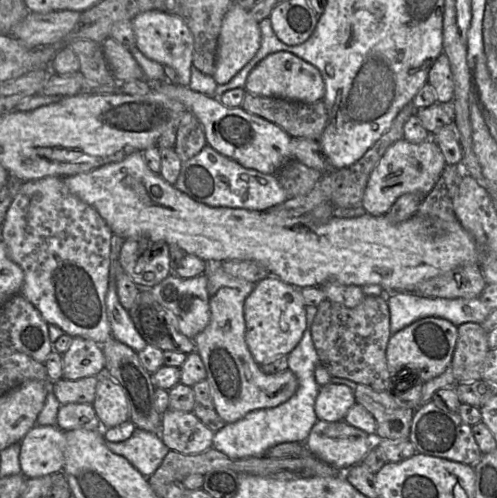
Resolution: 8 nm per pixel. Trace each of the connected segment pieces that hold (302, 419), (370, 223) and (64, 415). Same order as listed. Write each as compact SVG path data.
M306 306L306 328L298 345L287 355L288 368L297 378L298 387L295 394L286 402L274 408L258 409L249 412L242 419L226 424L214 432L212 447L223 452L231 459L246 457L264 457L265 452L278 444L305 441L318 418L314 405L321 388L315 381L314 370L320 363L312 341L311 326L317 308Z
M136 151L125 157L119 162L105 164L97 169L86 173L80 173L73 176L64 177L64 183L69 192L78 197L84 203L93 207L99 215L104 219L112 233L123 239L134 237L137 235L145 235L152 241L163 241L167 244L176 244L186 254L193 254L204 261L228 261L228 260L250 260L263 265L271 276L275 276L285 283L288 283L298 289L305 287L320 287L327 282L337 282L342 285L355 285L363 287L366 285L378 285L386 292L411 292L413 293L414 287L425 280L437 277L448 271L456 269L461 266L479 264L481 265L481 250L477 243L464 229L461 223L456 220L453 222L443 221L440 219L424 218L418 215L413 215L408 220L401 223L393 223L389 221L384 215L372 215L365 213L358 217L353 218L339 218L333 216L326 223L319 224L312 221L309 214L304 214L297 217L280 217L271 214L269 211L247 210L241 208L228 208L228 207L211 207L203 203L197 202L190 198L185 193L178 190L173 185L165 181L159 173L153 173L145 164L143 160L143 153Z
M68 403L60 406L56 426L63 431L76 429L101 430L102 427L92 404Z

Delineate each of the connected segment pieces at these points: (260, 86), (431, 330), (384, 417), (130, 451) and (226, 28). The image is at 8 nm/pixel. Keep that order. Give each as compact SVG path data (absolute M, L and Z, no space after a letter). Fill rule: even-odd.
M286 51L272 53L265 57L250 72L244 90L262 97L275 97L301 103L322 101L325 84L320 71L312 64Z
M426 317L420 319L406 328L392 334L386 348L386 359L388 370L392 379L399 374L407 374L408 370L414 375L411 385L416 382L426 383L427 381L440 376L451 365L452 357L458 338L458 328L450 321L437 317Z
M357 384L356 403L362 405L376 421L378 439L408 439L416 409L401 406L391 391L377 392L368 386Z
M136 429L125 441L106 441L106 446L115 454L126 458L146 478L158 469L170 451L161 440L159 433L141 429Z
M232 2L225 14L218 37L215 71L212 75L218 85L228 83L257 53L261 44L259 23L249 11Z

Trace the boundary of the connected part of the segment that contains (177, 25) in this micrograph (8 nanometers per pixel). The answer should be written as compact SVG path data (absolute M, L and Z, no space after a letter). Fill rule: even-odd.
M151 10L140 13L132 20L135 45L148 59L172 67L178 76L178 84L188 87L190 83L193 35L185 22L177 15Z

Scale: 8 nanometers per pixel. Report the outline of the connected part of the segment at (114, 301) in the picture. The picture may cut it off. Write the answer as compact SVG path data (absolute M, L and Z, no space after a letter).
M113 275L109 276L109 284L106 293L106 307L111 325L112 337L129 346L136 353L141 351L147 343L135 328L128 311L121 305Z

